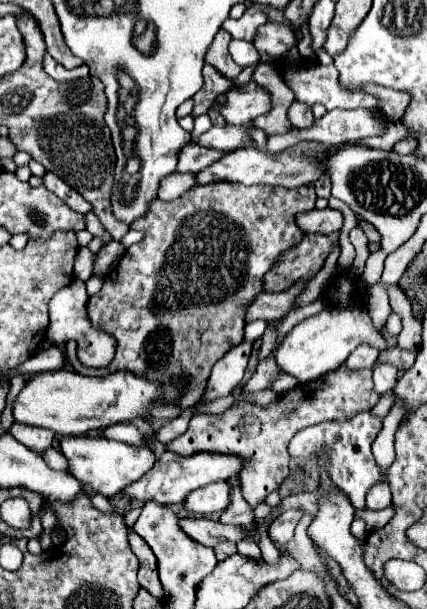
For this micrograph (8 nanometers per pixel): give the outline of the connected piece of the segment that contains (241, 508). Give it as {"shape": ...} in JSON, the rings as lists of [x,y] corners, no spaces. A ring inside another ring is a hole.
{"shape":[[[241,489],[235,491],[235,497],[231,497],[231,505],[221,513],[219,521],[225,525],[241,527],[243,531],[255,531],[255,529],[251,529],[251,527],[255,527],[253,525],[253,511],[247,505],[247,501],[243,501]]]}

